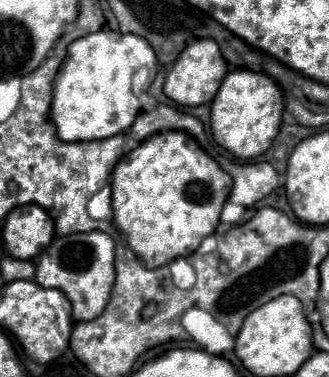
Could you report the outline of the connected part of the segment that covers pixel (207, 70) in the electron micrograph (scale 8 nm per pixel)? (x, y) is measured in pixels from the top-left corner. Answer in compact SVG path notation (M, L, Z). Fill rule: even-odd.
M195 39L185 45L185 49L179 53L177 61L173 63L173 69L167 73L163 91L169 99L177 101L179 105L203 105L213 101L213 93L217 93L217 85L221 85L221 77L227 73L227 63L221 57L221 51L213 39Z

